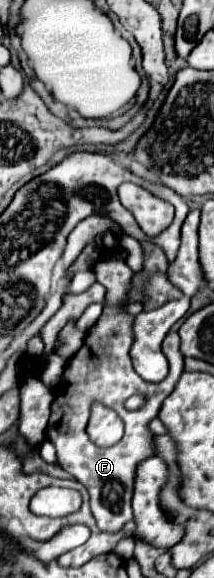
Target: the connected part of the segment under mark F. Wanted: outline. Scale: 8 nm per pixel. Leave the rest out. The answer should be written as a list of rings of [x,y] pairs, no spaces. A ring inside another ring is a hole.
[[[106,259],[94,265],[94,275],[96,281],[100,281],[106,287],[104,311],[98,317],[98,321],[86,331],[84,347],[80,347],[80,351],[72,359],[68,359],[60,375],[62,381],[58,381],[58,385],[54,387],[54,401],[46,425],[46,439],[54,443],[62,469],[68,471],[74,479],[78,479],[88,489],[90,507],[98,527],[106,533],[116,533],[126,521],[130,521],[130,501],[132,501],[136,467],[144,459],[156,455],[154,433],[148,429],[148,423],[158,417],[162,401],[170,395],[170,391],[178,383],[184,371],[184,355],[180,353],[178,333],[170,333],[162,345],[170,361],[168,377],[160,383],[142,381],[142,377],[134,371],[130,361],[130,347],[134,343],[134,331],[132,331],[134,315],[126,313],[124,309],[130,297],[134,273],[126,265],[126,261]],[[134,393],[146,395],[146,407],[138,411],[128,411],[124,407],[124,401]],[[94,403],[102,403],[114,409],[118,417],[124,421],[124,437],[112,447],[98,447],[88,439],[86,425],[90,419],[90,407]]]

